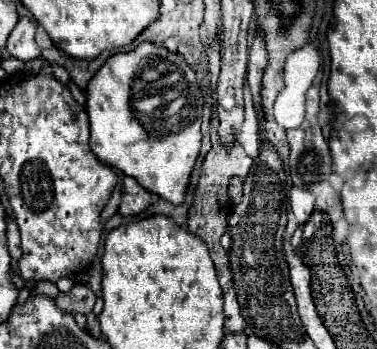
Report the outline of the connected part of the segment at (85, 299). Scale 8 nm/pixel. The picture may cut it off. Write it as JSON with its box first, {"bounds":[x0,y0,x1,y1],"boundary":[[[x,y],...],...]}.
{"bounds":[55,283,97,315],"boundary":[[[77,283],[69,293],[59,293],[59,297],[55,301],[63,311],[67,311],[71,315],[77,315],[77,313],[87,315],[87,313],[93,311],[97,297],[95,297],[95,293],[91,291],[89,285]]]}

